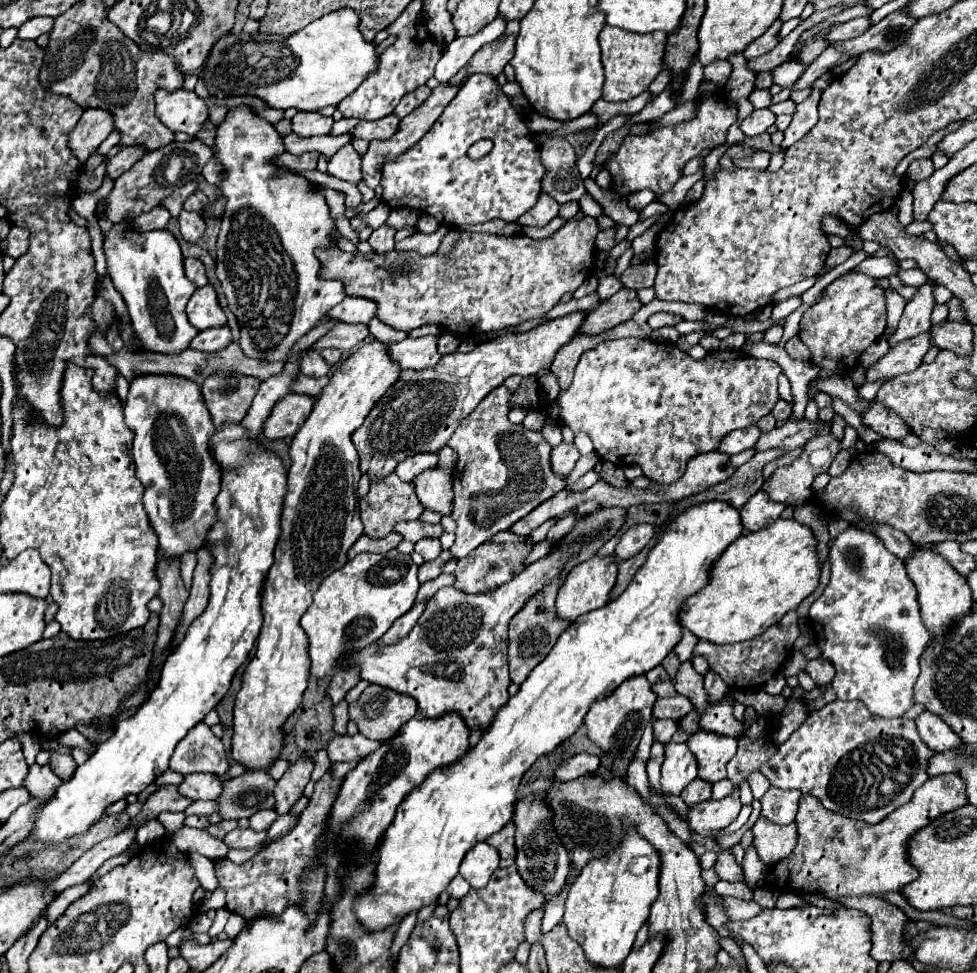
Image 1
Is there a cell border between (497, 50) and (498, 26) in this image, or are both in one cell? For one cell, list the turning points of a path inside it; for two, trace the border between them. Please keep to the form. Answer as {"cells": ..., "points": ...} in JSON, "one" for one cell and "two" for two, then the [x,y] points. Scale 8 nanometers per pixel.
{"cells":"two","points":[[463,69],[464,65],[467,65],[468,61],[471,61],[472,57],[480,49],[484,48],[484,45],[501,38]]}

